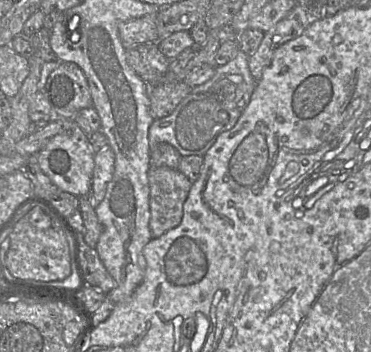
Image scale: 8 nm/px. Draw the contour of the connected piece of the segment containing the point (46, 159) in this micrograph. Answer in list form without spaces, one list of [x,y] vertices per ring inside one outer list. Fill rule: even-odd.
[[[73,120],[64,121],[63,132],[54,136],[36,154],[36,161],[43,172],[62,191],[77,197],[90,194],[95,168],[95,152],[87,135]]]

